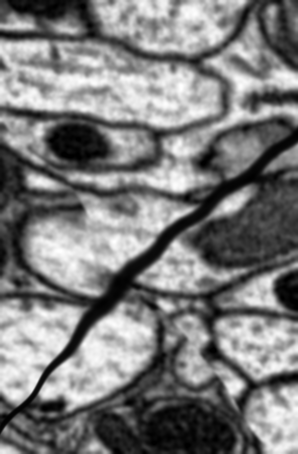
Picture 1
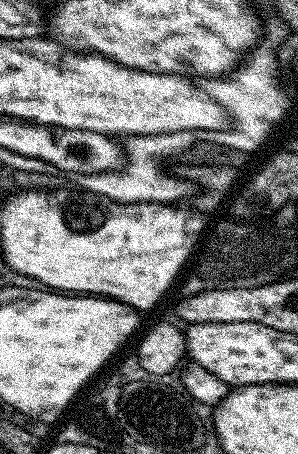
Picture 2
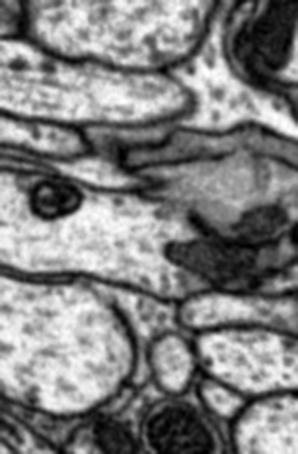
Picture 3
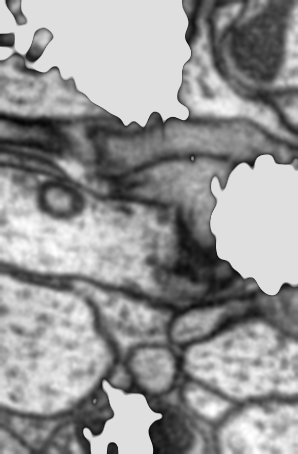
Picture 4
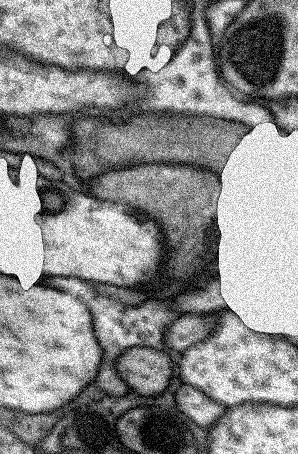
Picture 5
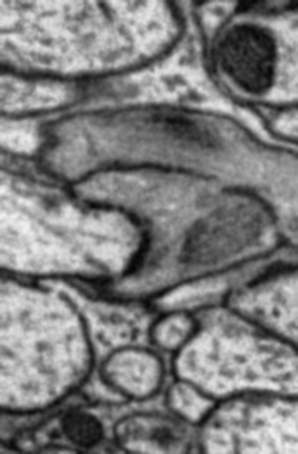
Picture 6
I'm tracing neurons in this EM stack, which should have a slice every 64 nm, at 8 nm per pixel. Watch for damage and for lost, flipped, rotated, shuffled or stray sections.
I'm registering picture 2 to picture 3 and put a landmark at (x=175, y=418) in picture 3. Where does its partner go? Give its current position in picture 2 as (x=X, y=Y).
(x=148, y=399)

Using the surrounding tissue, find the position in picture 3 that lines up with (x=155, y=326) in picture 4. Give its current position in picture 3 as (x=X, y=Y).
(x=155, y=313)

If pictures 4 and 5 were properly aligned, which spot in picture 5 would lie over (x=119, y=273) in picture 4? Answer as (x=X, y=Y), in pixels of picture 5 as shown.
(x=125, y=276)

